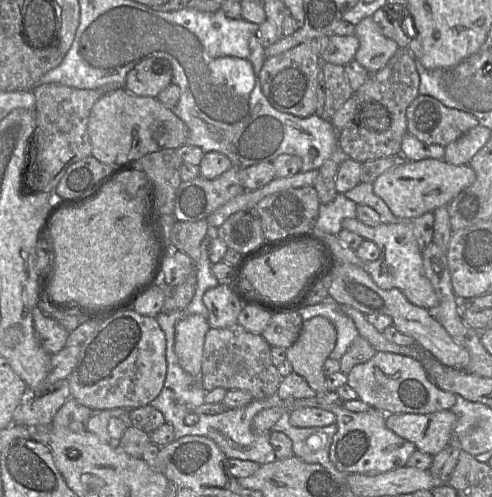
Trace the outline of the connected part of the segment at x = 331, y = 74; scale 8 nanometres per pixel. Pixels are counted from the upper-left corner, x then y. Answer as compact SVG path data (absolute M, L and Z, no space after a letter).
M325 62L323 71L323 88L325 92L323 119L331 120L340 107L353 96L344 66Z

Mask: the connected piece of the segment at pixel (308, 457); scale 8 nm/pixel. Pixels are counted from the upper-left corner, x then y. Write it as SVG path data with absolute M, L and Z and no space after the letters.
M286 412L273 425L272 431L282 432L292 440L293 455L310 464L320 464L334 478L347 478L348 473L340 472L329 457L329 450L337 425L324 427L299 428L290 423L289 413Z

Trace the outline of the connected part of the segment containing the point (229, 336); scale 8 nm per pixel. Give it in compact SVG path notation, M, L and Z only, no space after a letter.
M239 324L227 328L210 327L204 341L201 373L203 388L206 392L215 388L246 390L257 400L266 400L276 394L282 380L276 366L272 363L271 346L261 335L250 333Z

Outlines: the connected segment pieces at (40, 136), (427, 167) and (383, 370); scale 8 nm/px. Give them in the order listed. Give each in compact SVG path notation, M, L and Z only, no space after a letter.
M50 83L50 84L40 84L33 88L33 94L35 96L35 116L36 116L36 129L32 138L32 148L30 154L28 154L28 166L25 172L25 182L26 177L30 176L32 181L32 189L30 190L29 196L37 195L39 192L50 192L54 193L54 190L59 183L60 179L65 174L66 170L70 165L76 163L88 156L91 155L91 143L90 143L90 135L88 132L88 120L90 116L90 112L95 102L109 92L109 89L97 88L97 89L78 89L74 87L64 86L60 84Z
M444 160L407 161L381 174L372 184L374 193L401 221L412 221L427 212L448 206L464 189L475 182L475 171L469 165L455 166Z
M376 352L376 354L365 363L354 366L347 374L347 377L347 384L357 392L358 399L367 403L372 408L385 413L427 414L449 410L456 403L456 396L454 393L440 389L429 380L419 360L401 354Z

